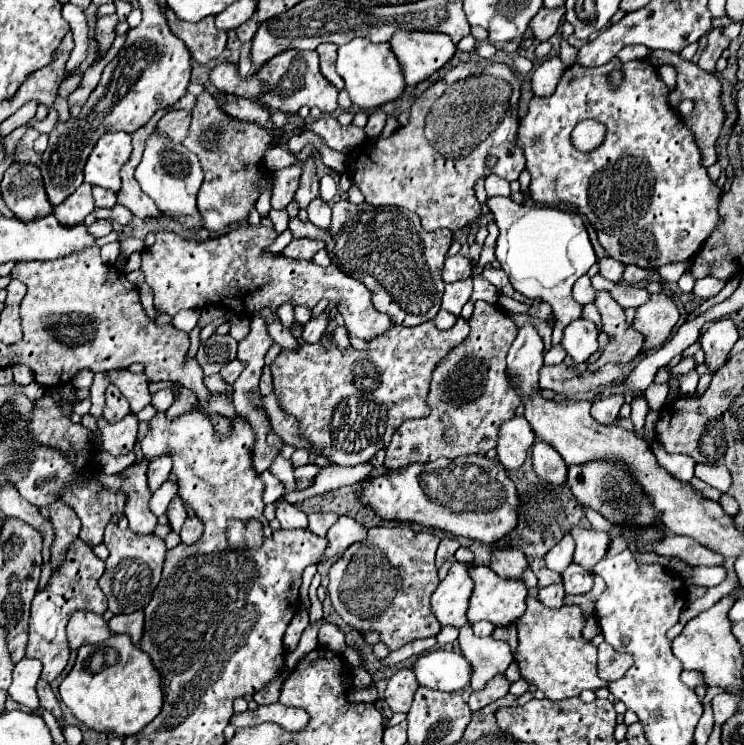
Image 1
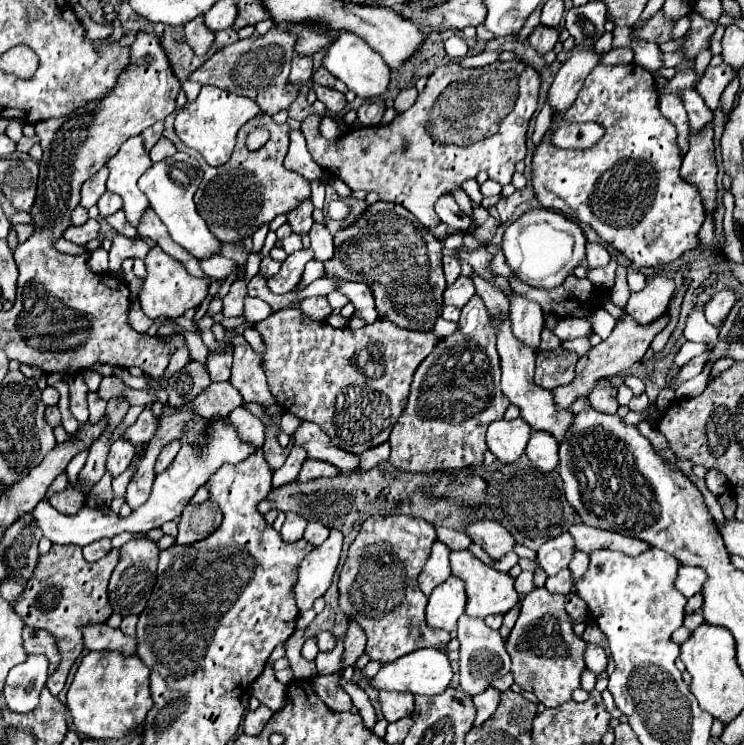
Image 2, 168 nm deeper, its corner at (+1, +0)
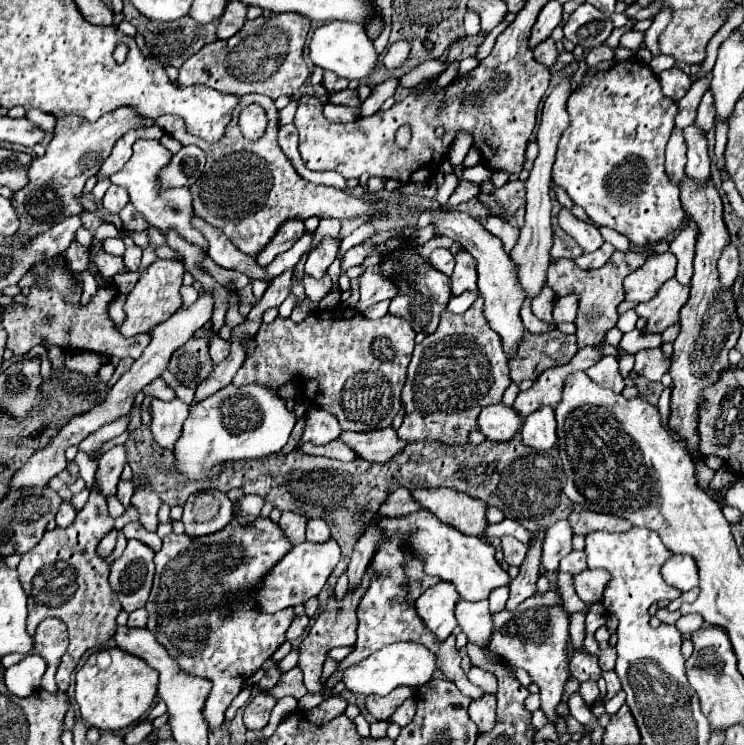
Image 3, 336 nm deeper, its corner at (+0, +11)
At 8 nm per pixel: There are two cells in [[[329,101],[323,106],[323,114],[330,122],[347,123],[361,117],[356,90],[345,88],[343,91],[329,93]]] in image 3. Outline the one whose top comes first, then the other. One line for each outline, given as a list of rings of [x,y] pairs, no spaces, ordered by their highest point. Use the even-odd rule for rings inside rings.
[[[345,88],[343,91],[329,93],[329,102],[334,105],[345,105],[350,107],[359,107],[361,102],[358,99],[356,90],[349,90]]]
[[[326,102],[323,106],[323,114],[330,122],[347,123],[356,121],[361,117],[359,107],[350,107],[345,105],[334,105]]]

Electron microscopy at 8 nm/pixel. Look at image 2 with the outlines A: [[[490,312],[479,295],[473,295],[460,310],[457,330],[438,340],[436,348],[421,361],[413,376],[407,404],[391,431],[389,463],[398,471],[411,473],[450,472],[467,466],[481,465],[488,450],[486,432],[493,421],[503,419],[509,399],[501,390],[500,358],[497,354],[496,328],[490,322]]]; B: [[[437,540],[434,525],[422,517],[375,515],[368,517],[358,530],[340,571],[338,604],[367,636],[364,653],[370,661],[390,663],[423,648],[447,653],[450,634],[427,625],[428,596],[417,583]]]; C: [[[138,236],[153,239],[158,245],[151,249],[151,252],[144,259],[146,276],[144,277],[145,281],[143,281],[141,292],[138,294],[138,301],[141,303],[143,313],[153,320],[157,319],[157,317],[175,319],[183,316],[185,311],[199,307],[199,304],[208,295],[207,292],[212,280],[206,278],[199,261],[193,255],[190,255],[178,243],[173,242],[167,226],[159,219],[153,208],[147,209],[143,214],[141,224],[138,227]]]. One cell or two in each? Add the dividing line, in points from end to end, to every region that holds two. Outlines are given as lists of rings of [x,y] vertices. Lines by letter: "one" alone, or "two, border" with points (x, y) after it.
A: one
B: one
C: two, border (157, 246), (177, 260), (190, 274), (205, 278)

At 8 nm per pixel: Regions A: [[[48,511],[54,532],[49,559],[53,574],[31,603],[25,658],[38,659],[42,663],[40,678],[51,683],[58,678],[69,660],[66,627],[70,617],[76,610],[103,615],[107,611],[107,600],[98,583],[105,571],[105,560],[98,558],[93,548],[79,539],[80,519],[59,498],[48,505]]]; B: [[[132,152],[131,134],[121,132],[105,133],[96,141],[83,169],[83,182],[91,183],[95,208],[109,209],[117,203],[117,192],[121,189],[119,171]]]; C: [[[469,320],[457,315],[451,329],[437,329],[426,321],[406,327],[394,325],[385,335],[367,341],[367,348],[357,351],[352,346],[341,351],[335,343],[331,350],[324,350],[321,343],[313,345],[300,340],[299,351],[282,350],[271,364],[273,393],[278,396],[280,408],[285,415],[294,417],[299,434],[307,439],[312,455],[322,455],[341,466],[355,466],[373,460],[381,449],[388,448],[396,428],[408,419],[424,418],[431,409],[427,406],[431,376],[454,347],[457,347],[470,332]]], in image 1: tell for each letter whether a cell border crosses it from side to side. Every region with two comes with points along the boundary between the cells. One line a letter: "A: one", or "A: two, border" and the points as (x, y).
A: two, border (78, 538), (69, 545), (65, 558), (55, 572)
B: two, border (92, 186), (104, 186), (116, 193)
C: one

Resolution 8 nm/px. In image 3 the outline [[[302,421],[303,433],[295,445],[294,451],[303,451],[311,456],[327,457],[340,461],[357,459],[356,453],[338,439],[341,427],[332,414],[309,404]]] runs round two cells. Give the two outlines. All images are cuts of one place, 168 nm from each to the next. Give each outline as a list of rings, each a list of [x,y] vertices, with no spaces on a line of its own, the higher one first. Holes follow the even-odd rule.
[[[309,404],[307,408],[302,418],[303,433],[299,436],[294,451],[298,451],[306,443],[315,444],[315,446],[328,444],[337,440],[341,431],[338,420],[332,414],[313,404]]]
[[[339,439],[328,442],[328,444],[323,446],[315,446],[315,444],[306,443],[301,446],[299,450],[307,455],[327,457],[340,461],[357,459],[356,453]]]

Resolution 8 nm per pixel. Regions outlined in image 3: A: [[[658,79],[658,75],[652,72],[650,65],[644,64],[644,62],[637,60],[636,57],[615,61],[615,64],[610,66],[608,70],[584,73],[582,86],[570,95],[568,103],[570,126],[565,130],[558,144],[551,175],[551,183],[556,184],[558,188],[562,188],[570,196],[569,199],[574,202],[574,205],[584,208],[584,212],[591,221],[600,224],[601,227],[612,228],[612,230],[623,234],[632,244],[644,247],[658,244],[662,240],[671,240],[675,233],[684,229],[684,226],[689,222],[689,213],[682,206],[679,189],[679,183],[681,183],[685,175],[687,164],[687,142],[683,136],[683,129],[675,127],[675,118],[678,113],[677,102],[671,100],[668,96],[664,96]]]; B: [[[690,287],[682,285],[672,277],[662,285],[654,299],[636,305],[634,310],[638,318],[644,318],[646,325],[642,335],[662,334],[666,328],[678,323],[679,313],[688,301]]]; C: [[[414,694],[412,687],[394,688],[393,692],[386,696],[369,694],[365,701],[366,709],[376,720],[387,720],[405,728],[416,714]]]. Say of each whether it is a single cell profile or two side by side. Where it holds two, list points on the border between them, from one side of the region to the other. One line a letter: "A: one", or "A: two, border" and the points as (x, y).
A: two, border (674, 126), (664, 148), (664, 167), (671, 179), (678, 183)
B: one
C: two, border (412, 697), (408, 697), (389, 716), (389, 720)

